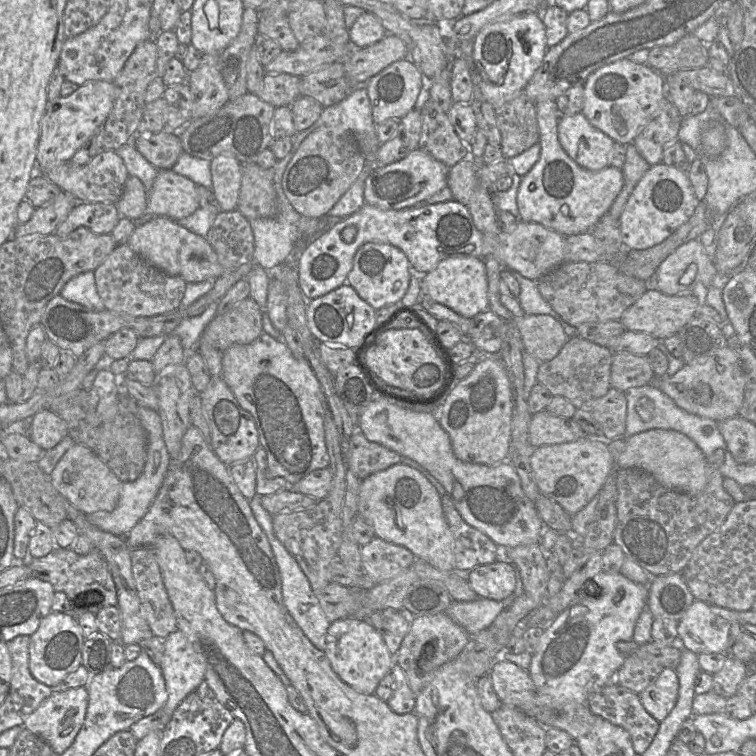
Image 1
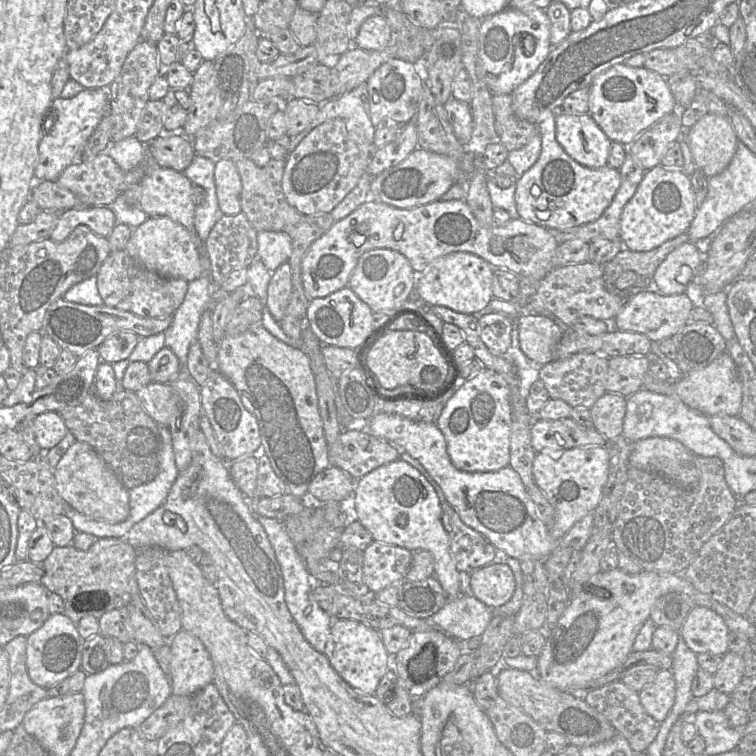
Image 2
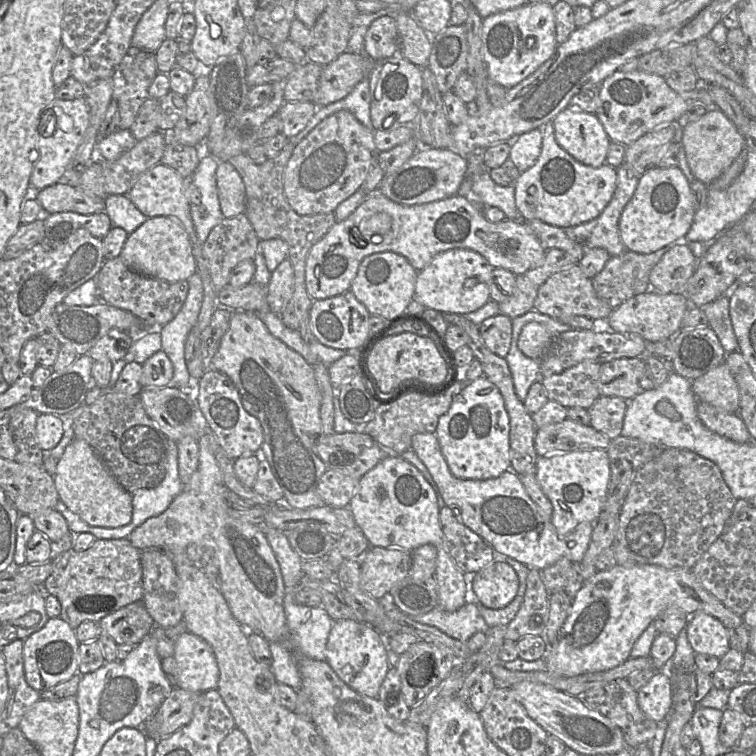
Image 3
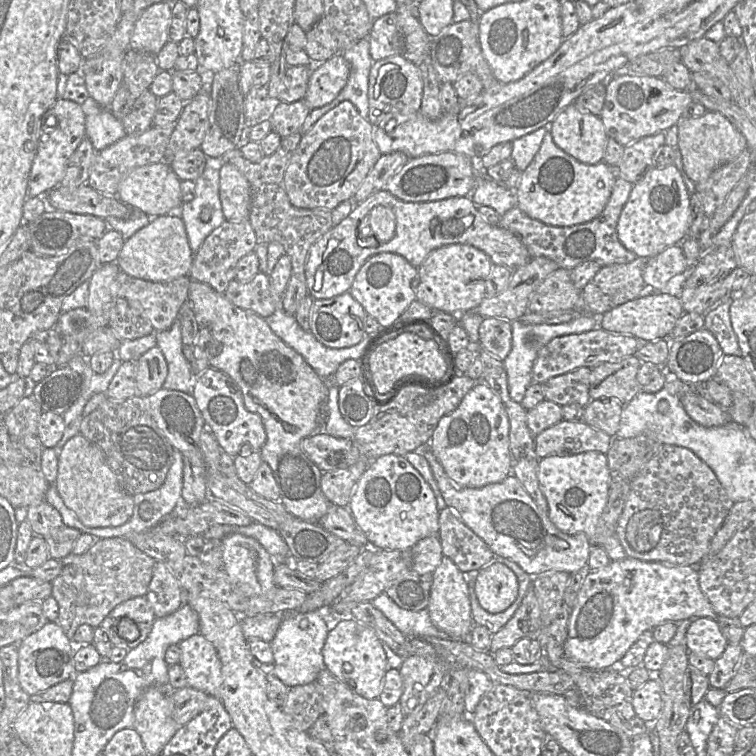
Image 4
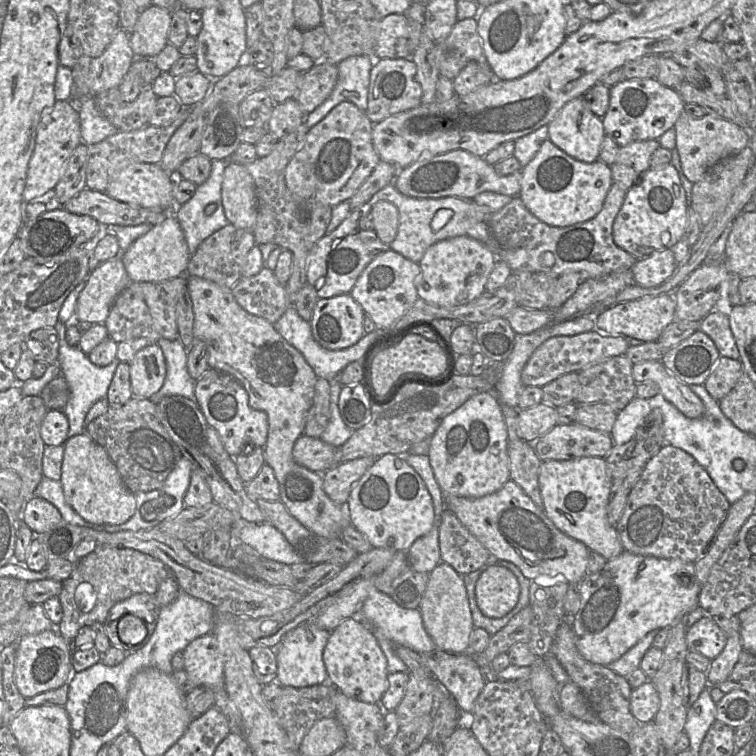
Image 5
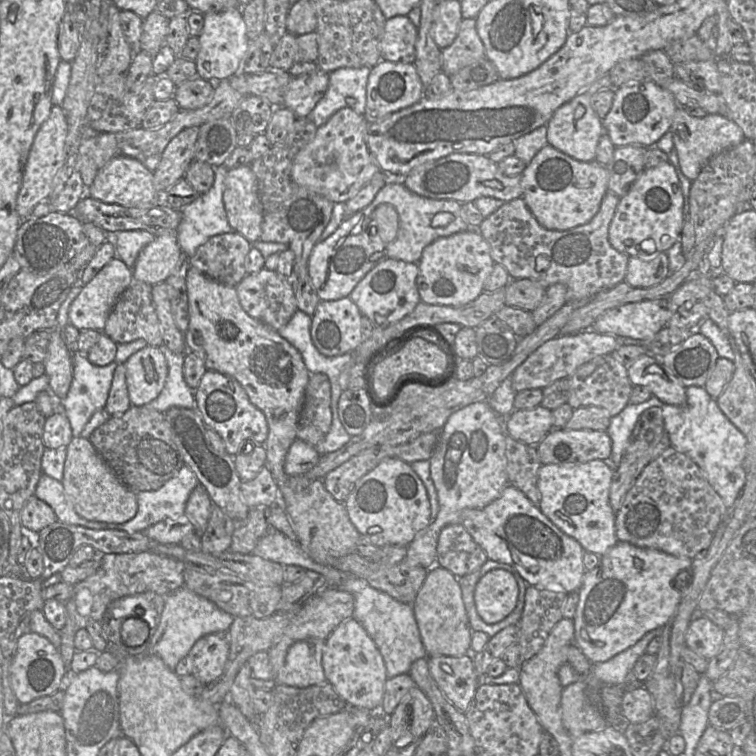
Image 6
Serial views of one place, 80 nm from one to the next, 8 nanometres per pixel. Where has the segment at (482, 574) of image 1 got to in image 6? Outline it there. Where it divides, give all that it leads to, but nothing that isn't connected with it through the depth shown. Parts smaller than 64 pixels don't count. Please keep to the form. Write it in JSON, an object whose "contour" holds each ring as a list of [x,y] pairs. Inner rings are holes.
{"contour":[[[505,569],[487,572],[475,588],[475,605],[488,624],[504,620],[516,607],[519,587],[514,575]]]}

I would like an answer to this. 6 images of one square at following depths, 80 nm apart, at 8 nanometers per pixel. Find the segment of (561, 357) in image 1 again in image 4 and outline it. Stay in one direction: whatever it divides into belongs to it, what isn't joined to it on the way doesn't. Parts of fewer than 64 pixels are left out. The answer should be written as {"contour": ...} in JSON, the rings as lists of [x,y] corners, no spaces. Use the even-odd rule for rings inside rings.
{"contour":[[[580,367],[547,380],[542,384],[545,400],[559,406],[577,404],[585,407],[591,400],[589,395],[591,369]]]}

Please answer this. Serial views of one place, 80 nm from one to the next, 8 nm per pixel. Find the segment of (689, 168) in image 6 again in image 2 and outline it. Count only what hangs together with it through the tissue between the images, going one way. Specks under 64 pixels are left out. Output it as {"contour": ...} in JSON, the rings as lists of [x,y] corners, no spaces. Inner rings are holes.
{"contour":[[[708,113],[700,120],[698,120],[692,127],[683,128],[687,130],[687,139],[686,142],[692,153],[694,162],[696,164],[696,169],[700,169],[704,172],[707,177],[712,177],[723,172],[729,163],[731,162],[733,156],[736,153],[739,139],[726,116],[721,116],[713,113]]]}

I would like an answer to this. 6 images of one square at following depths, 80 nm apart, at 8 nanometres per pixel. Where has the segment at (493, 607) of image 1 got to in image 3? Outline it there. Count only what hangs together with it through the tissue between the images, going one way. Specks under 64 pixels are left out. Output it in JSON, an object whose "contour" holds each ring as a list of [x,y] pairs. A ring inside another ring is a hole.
{"contour":[[[466,602],[453,612],[436,607],[426,614],[411,617],[417,622],[436,627],[449,637],[463,643],[475,633],[486,632],[488,629],[474,602]]]}

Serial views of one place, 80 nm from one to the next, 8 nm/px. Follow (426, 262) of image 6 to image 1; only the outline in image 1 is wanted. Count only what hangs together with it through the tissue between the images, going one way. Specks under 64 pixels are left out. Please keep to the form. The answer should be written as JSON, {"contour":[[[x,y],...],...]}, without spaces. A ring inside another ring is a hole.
{"contour":[[[452,256],[442,260],[435,269],[421,276],[421,292],[459,315],[471,319],[489,309],[484,260],[472,256]]]}

